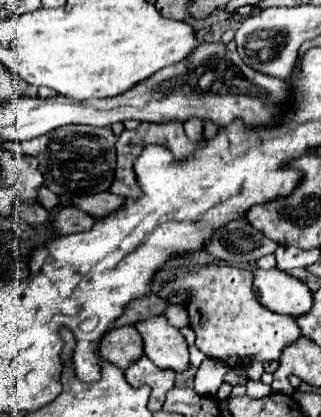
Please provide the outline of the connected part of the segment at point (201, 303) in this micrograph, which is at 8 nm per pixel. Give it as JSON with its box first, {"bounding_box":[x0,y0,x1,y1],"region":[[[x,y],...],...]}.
{"bounding_box":[160,264,302,368],"region":[[[212,264],[198,270],[182,268],[176,272],[176,280],[166,284],[160,292],[164,300],[172,292],[190,290],[190,298],[186,300],[186,310],[190,316],[190,326],[196,332],[196,346],[210,358],[218,358],[230,368],[246,368],[250,362],[266,362],[280,360],[284,348],[294,344],[302,332],[292,316],[274,314],[264,308],[254,290],[252,290],[252,270]]]}

